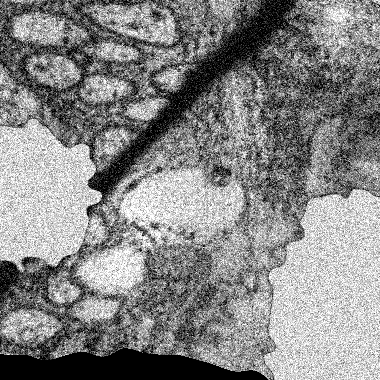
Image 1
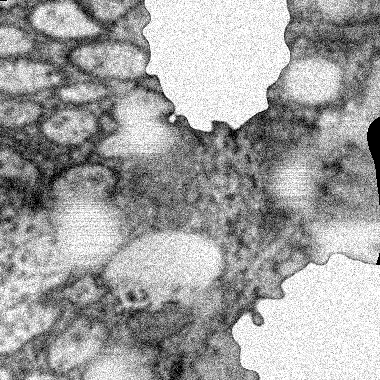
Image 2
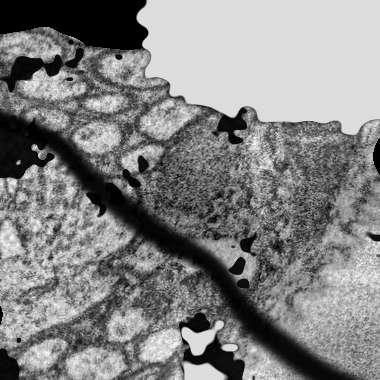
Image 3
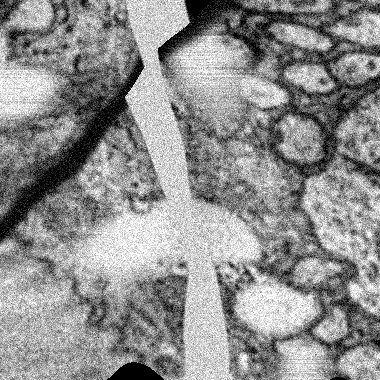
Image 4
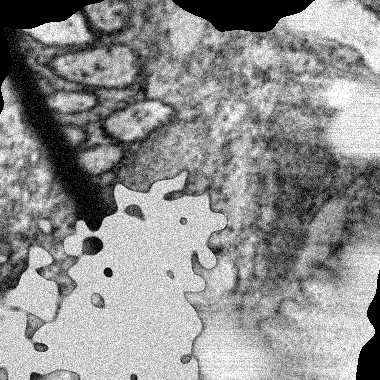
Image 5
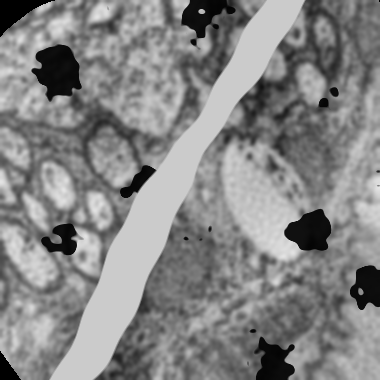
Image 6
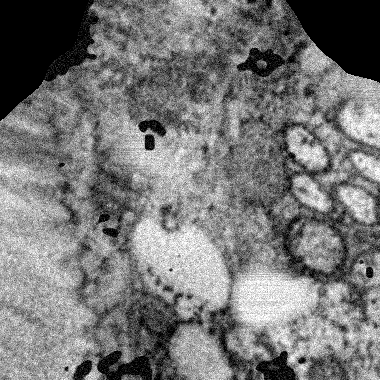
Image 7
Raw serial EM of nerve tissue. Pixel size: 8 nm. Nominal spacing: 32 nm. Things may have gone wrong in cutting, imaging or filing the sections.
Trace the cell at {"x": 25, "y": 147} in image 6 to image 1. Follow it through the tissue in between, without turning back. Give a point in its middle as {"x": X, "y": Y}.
{"x": 53, "y": 70}

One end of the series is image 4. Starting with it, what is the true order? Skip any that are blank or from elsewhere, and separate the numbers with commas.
4, 7, 1, 5, 6, 3, 2

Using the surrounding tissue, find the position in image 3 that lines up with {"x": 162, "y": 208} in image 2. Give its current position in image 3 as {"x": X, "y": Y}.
{"x": 194, "y": 217}

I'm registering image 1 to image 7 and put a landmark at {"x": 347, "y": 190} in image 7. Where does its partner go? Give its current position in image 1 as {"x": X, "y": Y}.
{"x": 116, "y": 85}

